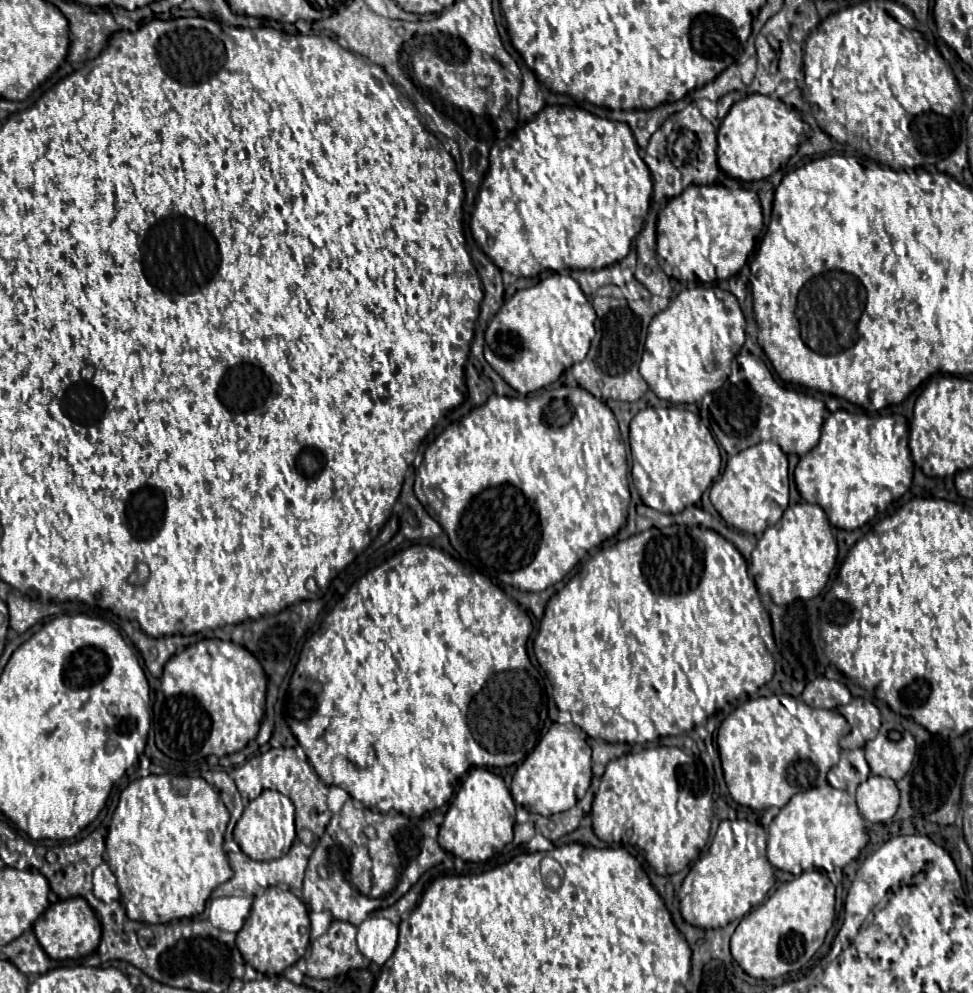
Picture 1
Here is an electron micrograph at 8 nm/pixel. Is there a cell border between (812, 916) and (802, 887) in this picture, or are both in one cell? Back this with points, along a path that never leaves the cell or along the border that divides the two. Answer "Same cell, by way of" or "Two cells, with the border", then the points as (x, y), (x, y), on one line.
Same cell, by way of (819, 896)

